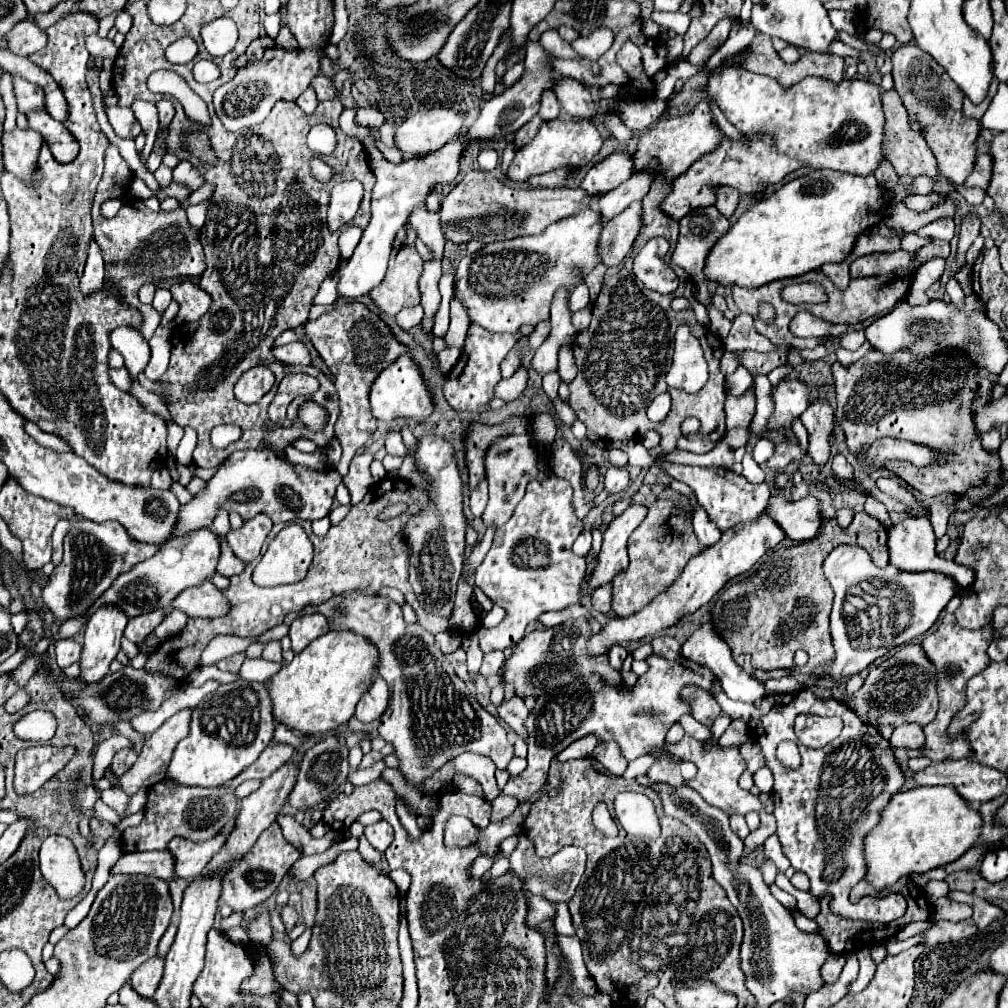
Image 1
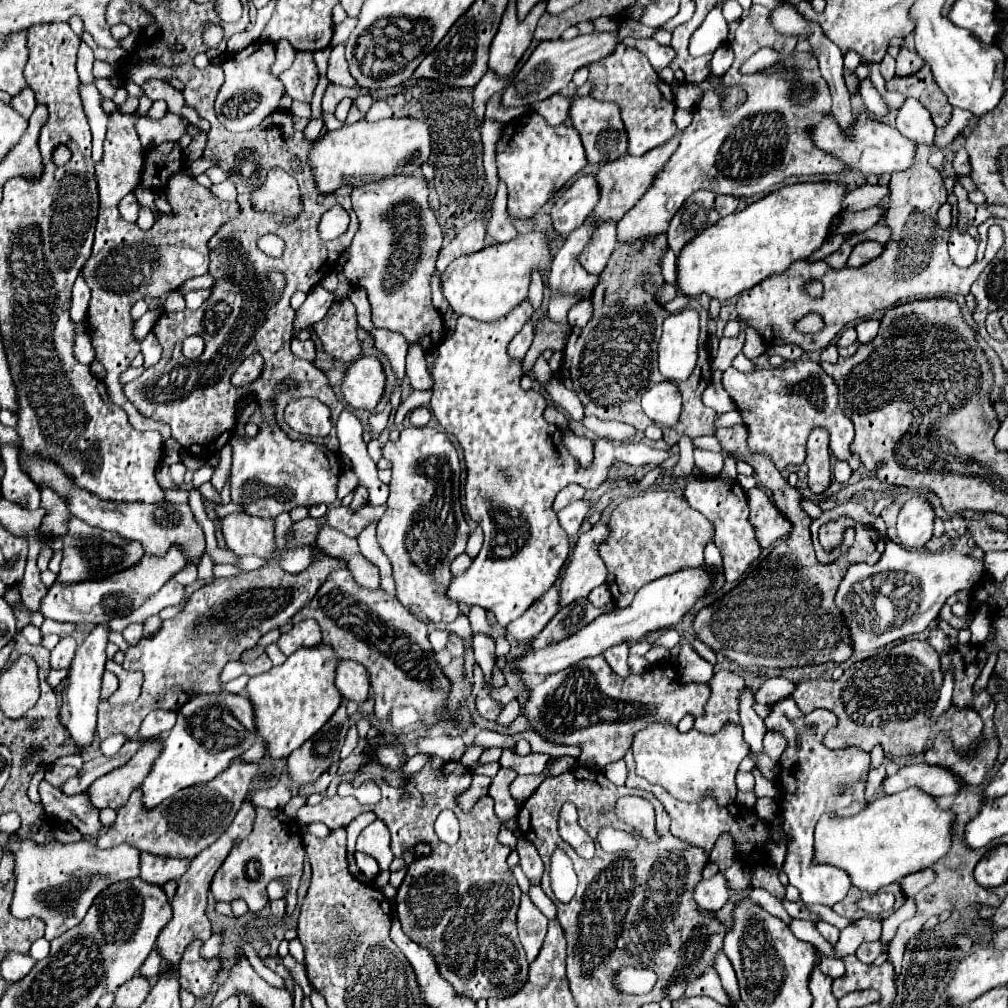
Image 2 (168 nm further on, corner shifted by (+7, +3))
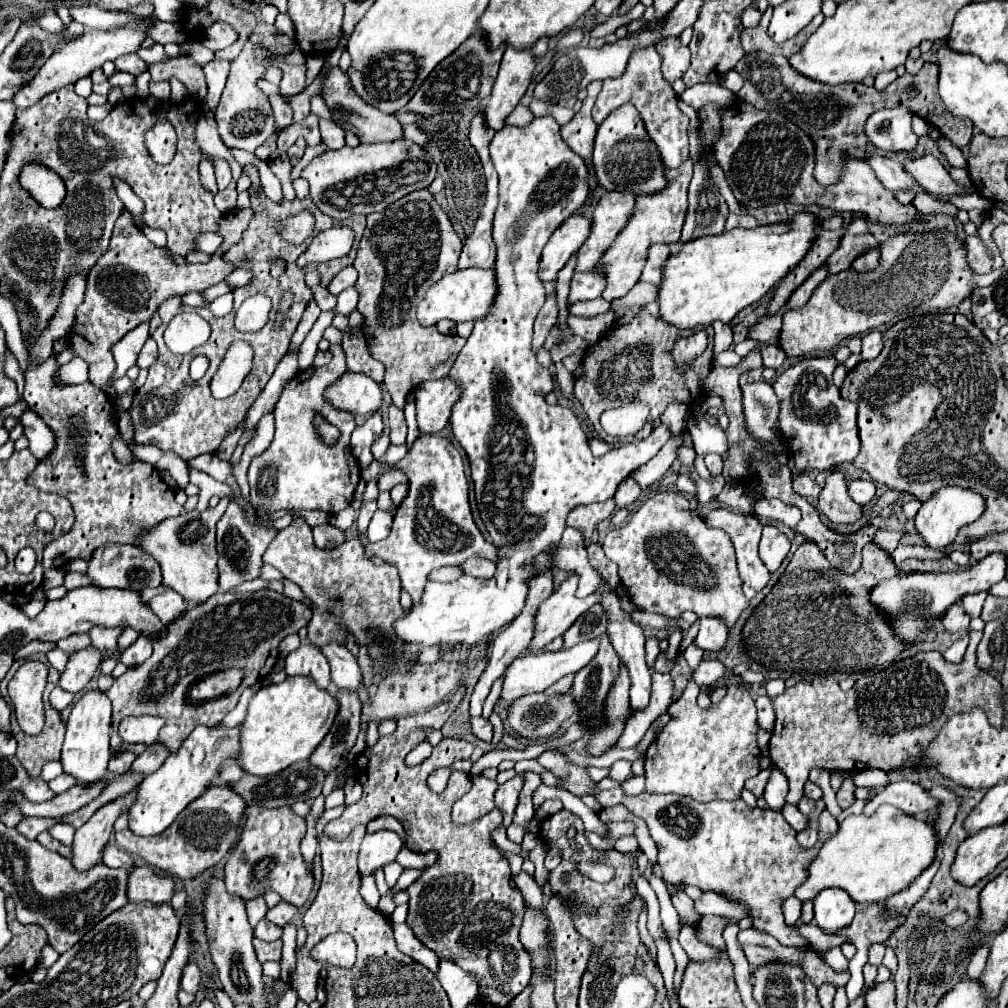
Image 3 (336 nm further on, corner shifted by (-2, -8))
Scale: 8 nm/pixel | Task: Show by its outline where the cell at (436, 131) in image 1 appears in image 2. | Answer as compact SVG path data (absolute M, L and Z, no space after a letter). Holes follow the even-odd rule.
M390 117L370 123L360 119L354 125L344 125L338 131L328 131L328 135L314 143L310 151L310 163L314 169L316 185L322 193L332 193L340 185L358 187L370 179L380 179L386 175L412 175L426 163L432 151L430 131L422 119L414 117Z

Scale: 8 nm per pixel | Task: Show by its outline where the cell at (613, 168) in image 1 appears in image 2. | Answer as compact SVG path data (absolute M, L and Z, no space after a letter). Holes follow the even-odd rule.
M580 175L556 201L552 207L554 231L558 235L568 235L586 215L594 211L600 201L600 185L596 175Z

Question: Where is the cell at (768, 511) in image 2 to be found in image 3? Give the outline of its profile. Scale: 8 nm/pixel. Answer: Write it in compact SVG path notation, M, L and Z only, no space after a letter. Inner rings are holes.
M775 526L763 528L759 556L761 556L763 564L769 568L769 572L775 572L781 566L781 562L785 560L787 552L789 552L789 546L791 546L791 542L781 530L777 530Z

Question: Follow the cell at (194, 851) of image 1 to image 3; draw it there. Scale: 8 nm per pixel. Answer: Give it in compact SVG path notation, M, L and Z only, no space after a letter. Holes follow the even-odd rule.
M139 866L129 874L127 880L127 900L129 902L153 902L163 904L173 896L173 880L157 876L151 868Z

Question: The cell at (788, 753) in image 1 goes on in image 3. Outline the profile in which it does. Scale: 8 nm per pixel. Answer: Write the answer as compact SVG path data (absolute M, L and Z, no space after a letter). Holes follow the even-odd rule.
M971 632L971 642L967 654L959 664L945 662L939 652L919 652L911 658L891 664L885 670L879 670L871 676L865 676L855 682L849 692L843 692L835 680L813 680L813 682L797 682L795 686L787 688L779 698L775 698L775 728L769 740L769 756L773 764L787 776L789 780L789 794L787 802L797 804L804 796L804 786L809 778L809 770L825 768L829 772L853 772L853 770L867 770L879 768L885 772L893 772L901 768L909 758L921 754L923 746L935 738L941 730L943 722L953 714L961 714L963 710L971 710L975 706L983 706L989 714L989 722L993 726L1003 726L1005 722L1005 698L1003 686L997 678L993 678L987 670L977 666L975 648L981 640L981 632Z

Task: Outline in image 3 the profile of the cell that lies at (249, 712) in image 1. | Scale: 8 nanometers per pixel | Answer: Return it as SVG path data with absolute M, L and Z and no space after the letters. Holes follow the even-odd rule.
M195 728L195 732L191 732L191 738L187 738L187 742L183 742L183 746L173 752L157 772L153 772L139 784L137 798L129 808L129 830L135 836L155 836L169 828L179 812L217 780L219 766L225 760L235 758L235 750L239 750L239 728Z

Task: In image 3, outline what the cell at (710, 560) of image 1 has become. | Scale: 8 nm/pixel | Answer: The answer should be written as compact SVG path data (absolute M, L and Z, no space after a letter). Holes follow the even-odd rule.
M597 638L597 640L581 642L579 646L565 648L565 650L557 650L557 652L541 650L539 654L527 654L527 656L523 656L523 658L517 658L515 662L511 662L511 666L509 666L507 672L505 672L501 698L513 702L515 698L521 698L521 696L525 696L525 694L547 690L551 684L555 684L555 682L561 680L563 676L567 676L567 674L571 674L571 672L579 672L583 666L587 666L587 662L595 656L595 650L599 650L599 638Z

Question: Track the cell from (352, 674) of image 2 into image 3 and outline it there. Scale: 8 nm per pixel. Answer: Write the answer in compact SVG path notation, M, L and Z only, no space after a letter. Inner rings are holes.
M329 642L321 646L325 658L331 666L331 682L333 688L349 688L359 690L361 686L361 670L357 664L357 658L339 642Z

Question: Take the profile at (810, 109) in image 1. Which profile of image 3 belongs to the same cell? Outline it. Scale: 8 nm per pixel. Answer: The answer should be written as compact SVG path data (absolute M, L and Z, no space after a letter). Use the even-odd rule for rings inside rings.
M923 156L917 160L905 162L905 168L909 174L915 174L915 180L921 182L921 186L931 194L965 194L965 188L961 188L951 174L943 168L943 164L933 156Z

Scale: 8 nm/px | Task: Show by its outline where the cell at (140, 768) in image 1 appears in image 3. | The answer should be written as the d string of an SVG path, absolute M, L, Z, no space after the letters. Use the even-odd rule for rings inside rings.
M135 790L131 794L119 798L119 802L111 802L111 804L99 808L89 818L89 822L75 832L73 858L71 858L75 870L87 872L101 862L103 848L107 846L111 832L113 832L113 822L117 820L117 816L123 810L127 810L131 806L133 800L135 800Z

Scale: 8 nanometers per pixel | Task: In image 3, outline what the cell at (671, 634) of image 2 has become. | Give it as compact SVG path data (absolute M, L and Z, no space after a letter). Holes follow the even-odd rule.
M703 618L695 644L709 652L721 652L727 644L727 626L719 618Z

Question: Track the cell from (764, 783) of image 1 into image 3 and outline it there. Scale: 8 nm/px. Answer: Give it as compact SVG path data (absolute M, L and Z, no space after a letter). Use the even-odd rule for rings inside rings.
M785 804L781 812L783 812L783 818L785 818L797 832L801 832L801 830L805 830L805 828L809 826L809 818L807 818L805 814L801 814L793 804Z

